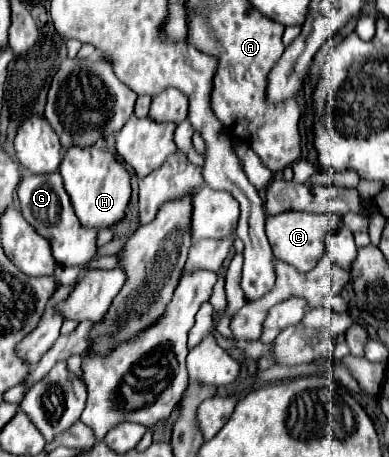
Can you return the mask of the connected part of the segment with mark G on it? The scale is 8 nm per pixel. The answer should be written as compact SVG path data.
M25 174L19 188L17 196L21 200L21 212L23 218L43 236L49 240L53 256L57 264L61 266L77 266L85 264L91 260L97 252L95 240L97 240L97 230L85 230L79 226L79 218L73 212L73 206L69 202L69 196L63 188L63 180L59 174Z

